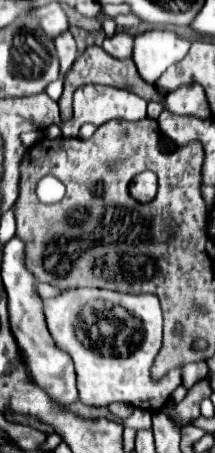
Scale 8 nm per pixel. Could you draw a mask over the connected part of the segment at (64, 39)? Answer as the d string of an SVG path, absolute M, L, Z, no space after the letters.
M68 30L62 32L62 34L54 40L54 44L56 52L58 52L58 60L60 60L60 76L64 78L66 72L72 68L74 60L77 59L77 45Z

